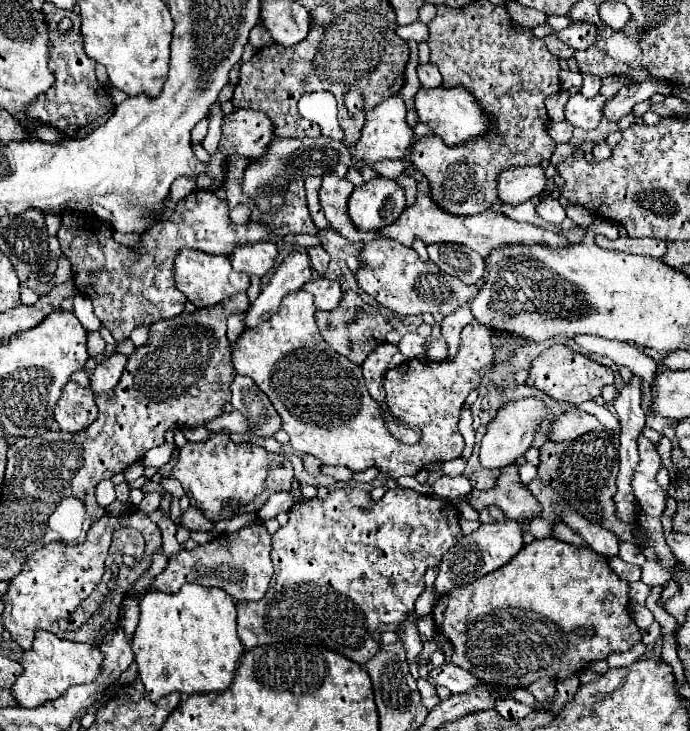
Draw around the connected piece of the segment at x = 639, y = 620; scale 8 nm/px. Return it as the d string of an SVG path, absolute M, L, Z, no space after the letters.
M632 602L632 618L634 618L634 622L638 624L640 630L648 628L654 622L652 612L644 604L638 604L638 602Z

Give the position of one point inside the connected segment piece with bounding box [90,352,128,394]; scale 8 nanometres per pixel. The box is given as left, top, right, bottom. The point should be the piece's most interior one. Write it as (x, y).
(108, 372)

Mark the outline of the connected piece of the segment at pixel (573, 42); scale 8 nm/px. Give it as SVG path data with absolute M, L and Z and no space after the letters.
M574 22L558 32L558 38L574 50L584 50L596 42L596 26Z

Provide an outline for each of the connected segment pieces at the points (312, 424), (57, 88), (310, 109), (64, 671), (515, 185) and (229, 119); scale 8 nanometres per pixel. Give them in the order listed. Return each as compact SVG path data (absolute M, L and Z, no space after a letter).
M298 290L282 298L278 312L268 318L264 324L258 324L256 328L242 330L236 344L232 346L232 368L236 374L252 378L258 388L270 398L278 414L282 416L282 430L288 432L290 444L300 454L312 454L320 458L324 464L332 466L346 466L354 472L362 472L366 468L376 466L380 472L388 474L390 478L400 476L416 476L424 466L434 462L448 462L462 454L464 438L458 432L458 420L460 410L466 400L466 396L480 386L478 370L492 364L494 348L492 348L492 332L490 328L484 328L482 324L470 322L464 326L460 334L460 348L454 358L434 362L428 358L412 358L402 362L398 368L387 372L385 376L386 404L392 414L400 420L404 420L410 426L418 426L424 432L424 438L416 446L408 446L398 442L386 428L380 406L372 400L364 386L362 368L346 360L344 356L332 352L324 338L320 336L316 322L314 322L316 306L312 304L312 294Z
M44 4L42 6L46 24L52 26L52 22L58 22L64 16L70 16L74 20L74 28L68 36L60 36L60 32L56 32L54 36L54 48L48 50L48 68L50 72L56 76L54 86L36 96L32 100L32 104L28 104L28 118L34 118L38 122L42 122L44 126L56 128L58 132L62 132L66 138L86 138L90 132L94 132L94 128L98 128L112 112L108 112L108 106L112 106L112 100L108 96L108 92L98 84L98 78L94 74L94 60L88 60L88 56L84 56L82 50L82 42L80 42L80 16L74 14L72 10L60 10L54 4Z
M317 91L304 94L298 102L298 110L300 114L312 121L316 122L322 128L322 134L326 138L334 138L334 140L342 140L342 132L338 126L338 113L336 98L327 91Z
M36 632L32 648L24 650L20 664L24 672L12 686L12 696L18 706L34 708L36 704L44 704L44 700L54 700L62 696L70 686L88 684L100 676L100 664L104 654L92 644L76 644L70 640L62 640L52 632Z
M522 166L522 168L508 168L504 176L500 176L498 192L500 200L508 204L520 204L538 196L546 186L546 176L542 166Z
M234 110L232 114L224 116L224 124L222 124L222 140L218 150L228 158L232 154L236 156L252 156L252 158L260 158L264 156L264 152L268 150L268 144L274 140L274 124L268 120L268 116L264 116L264 112L258 110Z

